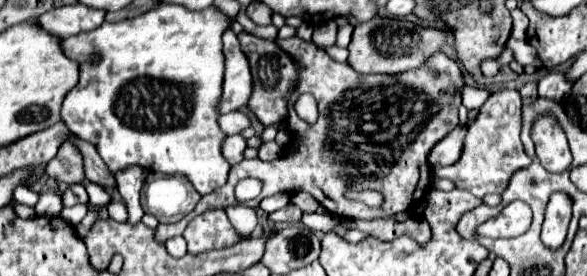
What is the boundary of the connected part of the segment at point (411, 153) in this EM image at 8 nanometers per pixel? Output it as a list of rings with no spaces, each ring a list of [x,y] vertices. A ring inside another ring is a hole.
[[[291,37],[291,39],[279,39],[279,45],[291,57],[295,57],[295,61],[299,65],[303,65],[301,79],[299,79],[299,83],[289,99],[289,115],[287,115],[287,125],[293,131],[293,139],[295,141],[301,139],[299,151],[291,157],[281,157],[281,159],[271,161],[271,163],[263,163],[263,161],[255,159],[255,161],[241,161],[239,165],[233,165],[227,183],[221,189],[217,189],[209,195],[203,195],[199,205],[193,209],[193,213],[189,213],[187,217],[183,217],[181,221],[177,221],[173,225],[159,225],[157,227],[159,241],[167,241],[169,237],[181,235],[185,231],[187,223],[193,217],[197,217],[199,213],[205,213],[209,209],[227,209],[231,205],[237,205],[237,199],[233,195],[235,185],[247,177],[255,177],[263,183],[259,197],[255,201],[245,203],[249,207],[257,207],[257,203],[261,199],[275,195],[275,193],[307,191],[329,213],[335,213],[341,219],[391,217],[395,213],[409,211],[413,205],[417,205],[427,195],[427,189],[429,189],[431,179],[433,179],[433,171],[429,167],[427,157],[429,157],[431,149],[457,127],[457,109],[461,105],[461,89],[465,85],[465,79],[463,79],[459,65],[453,59],[449,59],[445,53],[437,53],[429,59],[431,71],[427,67],[421,67],[421,69],[413,69],[407,73],[399,73],[399,75],[361,75],[355,69],[351,69],[351,65],[333,61],[327,55],[327,51],[319,49],[313,41],[303,41],[301,37]],[[441,89],[447,89],[447,95],[441,95]],[[301,93],[311,93],[317,99],[319,119],[315,125],[307,125],[295,113],[295,101]],[[367,189],[379,191],[383,195],[385,201],[381,207],[369,207],[369,205],[359,203],[359,201],[349,197],[351,191],[367,191]]]

